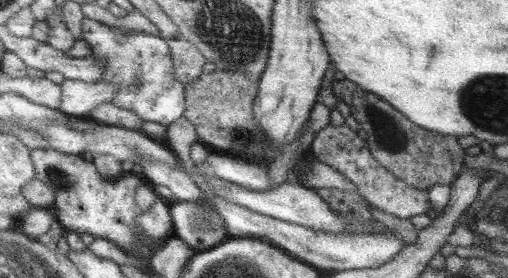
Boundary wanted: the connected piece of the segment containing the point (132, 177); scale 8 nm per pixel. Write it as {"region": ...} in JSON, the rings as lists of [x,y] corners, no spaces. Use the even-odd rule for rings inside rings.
{"region":[[[33,148],[33,163],[37,167],[38,178],[57,190],[57,221],[65,229],[79,233],[89,233],[93,237],[108,239],[114,246],[131,254],[147,242],[141,233],[143,210],[135,203],[137,187],[145,179],[140,174],[126,174],[117,179],[105,179],[94,161],[86,161],[82,155],[61,153],[57,149]]]}

